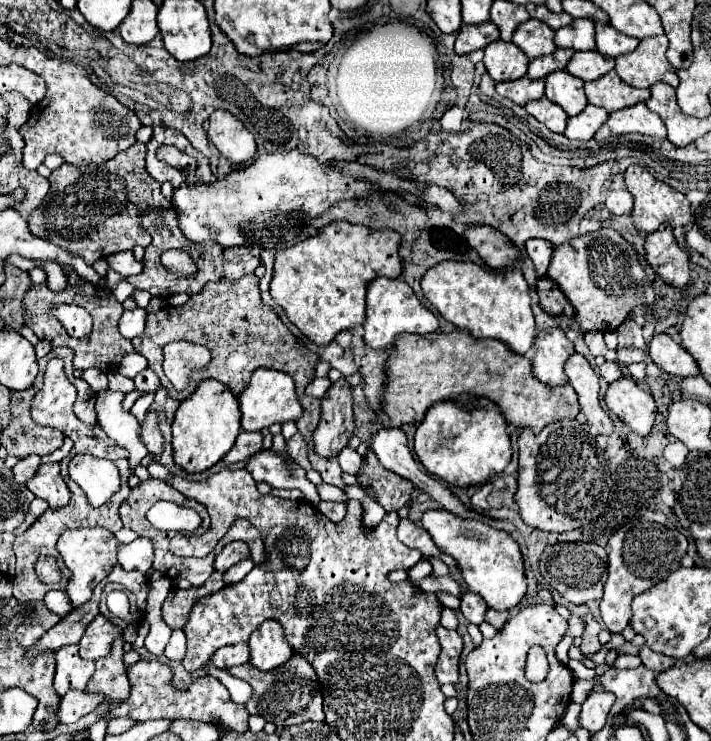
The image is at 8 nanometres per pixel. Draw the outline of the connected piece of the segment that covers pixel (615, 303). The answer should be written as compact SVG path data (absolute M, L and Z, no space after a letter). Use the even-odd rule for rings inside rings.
M611 227L573 237L555 247L547 275L559 285L575 307L575 323L583 333L615 331L637 305L653 303L655 299L651 281L643 271L635 247ZM639 285L643 287L643 297L637 297Z

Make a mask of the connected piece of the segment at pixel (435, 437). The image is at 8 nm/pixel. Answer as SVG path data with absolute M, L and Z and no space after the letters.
M453 401L437 403L427 409L423 421L417 425L415 453L431 475L447 481L449 485L455 485L455 487L479 485L479 483L485 483L489 477L501 473L511 461L511 441L505 429L507 429L507 423L503 421L503 415L493 403L483 403L481 407L475 407L475 409L461 409Z

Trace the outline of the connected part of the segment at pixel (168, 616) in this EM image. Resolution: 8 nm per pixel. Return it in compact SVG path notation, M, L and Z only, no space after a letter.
M213 573L205 585L201 587L191 587L191 589L179 589L179 587L173 587L163 603L163 609L161 609L161 615L163 615L163 621L171 627L171 629L183 629L189 621L189 613L193 609L193 605L219 591L223 587L223 573Z

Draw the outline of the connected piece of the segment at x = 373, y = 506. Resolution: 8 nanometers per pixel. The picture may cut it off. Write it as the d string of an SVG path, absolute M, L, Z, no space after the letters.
M349 487L347 489L349 499L358 499L364 508L363 523L368 527L377 527L386 514L377 501L372 500L365 491L361 491L359 487Z

